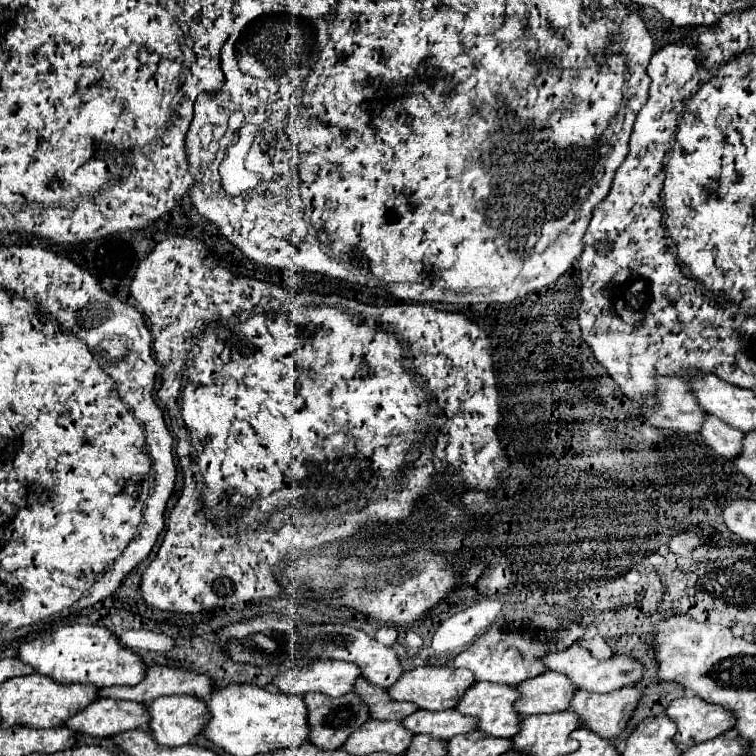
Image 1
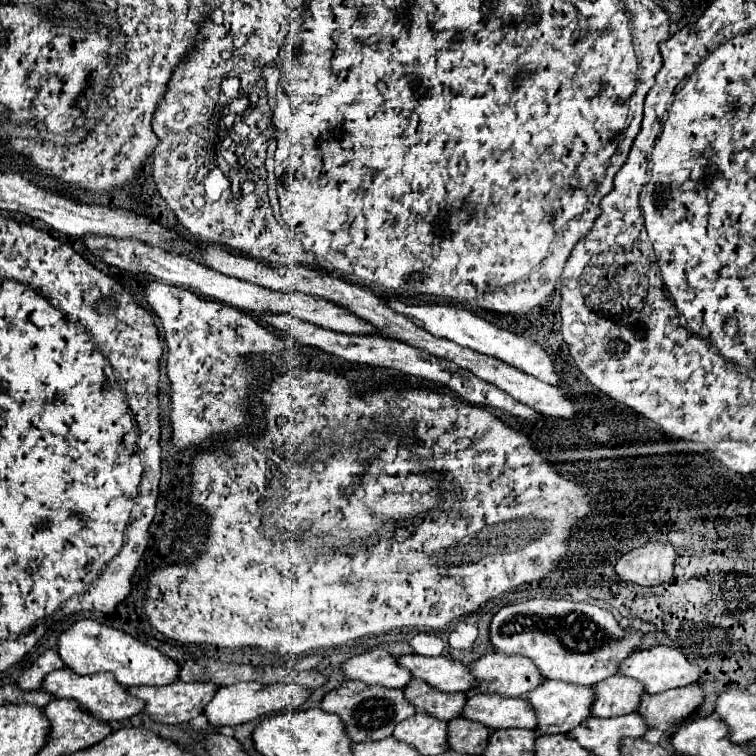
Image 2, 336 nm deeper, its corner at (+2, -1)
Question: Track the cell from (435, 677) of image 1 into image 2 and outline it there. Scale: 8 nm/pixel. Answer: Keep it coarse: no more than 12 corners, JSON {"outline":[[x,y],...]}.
{"outline":[[487,654],[469,694],[519,698],[543,678],[525,656]]}

